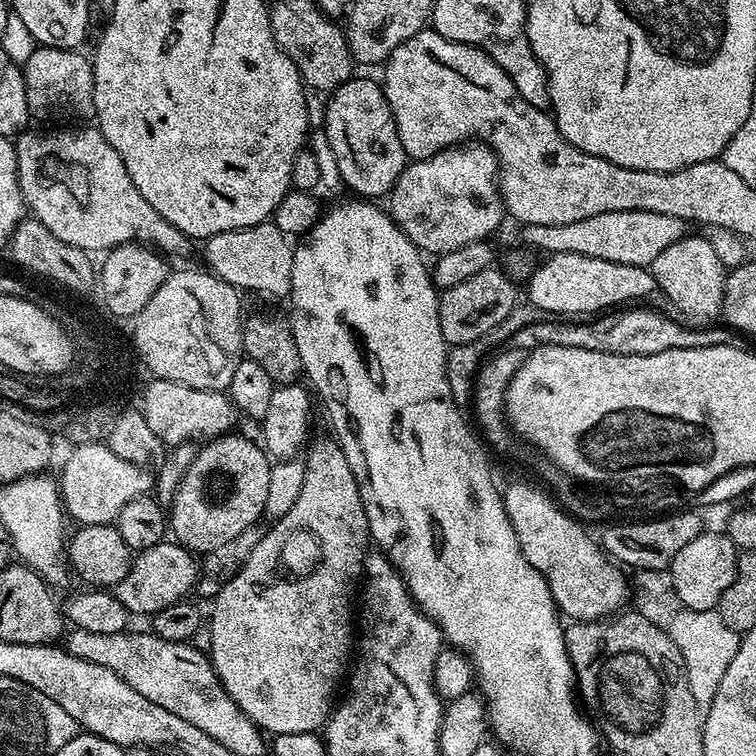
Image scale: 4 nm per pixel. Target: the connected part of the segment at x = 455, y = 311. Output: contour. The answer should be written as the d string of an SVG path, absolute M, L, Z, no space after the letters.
M493 266L482 270L482 274L474 274L474 278L466 278L466 282L458 282L458 286L445 288L439 293L442 338L449 346L488 338L499 324L507 322L512 311L512 315L517 311L517 285L511 276L498 269Z

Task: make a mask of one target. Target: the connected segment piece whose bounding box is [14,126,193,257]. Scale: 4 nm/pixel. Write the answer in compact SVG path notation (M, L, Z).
M99 127L65 128L68 128L65 132L25 130L15 137L14 159L20 177L20 195L34 219L42 222L42 226L46 226L54 238L62 238L62 242L70 242L70 246L78 246L89 254L104 254L120 244L135 242L151 246L169 257L186 255L193 241L182 230L170 226L170 222L166 222L166 218L162 218L162 214L158 214L158 210L154 210L154 206L150 206L150 202L138 194L138 186L134 186L134 182L130 182L130 174L126 174L126 162L118 158L118 150L106 142Z

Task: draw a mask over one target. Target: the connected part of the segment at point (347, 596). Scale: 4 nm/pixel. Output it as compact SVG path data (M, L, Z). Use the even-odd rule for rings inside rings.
M331 435L320 436L307 445L306 455L303 457L304 477L302 478L302 491L298 494L294 506L286 510L282 519L271 525L269 532L261 535L258 546L250 554L244 565L216 591L212 604L212 652L210 659L215 667L225 690L243 712L261 728L265 733L276 735L278 733L308 733L319 731L328 721L336 697L338 684L350 664L350 657L354 652L354 608L352 612L352 599L357 599L358 585L364 575L364 562L366 553L370 548L368 535L368 519L366 510L362 506L362 498L358 490L358 482L354 478L354 470L350 470L350 462L346 462L346 454Z

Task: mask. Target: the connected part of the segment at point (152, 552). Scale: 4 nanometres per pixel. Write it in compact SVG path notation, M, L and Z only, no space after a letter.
M161 542L135 553L126 578L116 584L114 595L122 606L126 606L129 614L136 615L137 612L140 616L151 618L157 612L187 601L191 597L188 595L197 587L202 571L197 557L179 542L168 543Z

